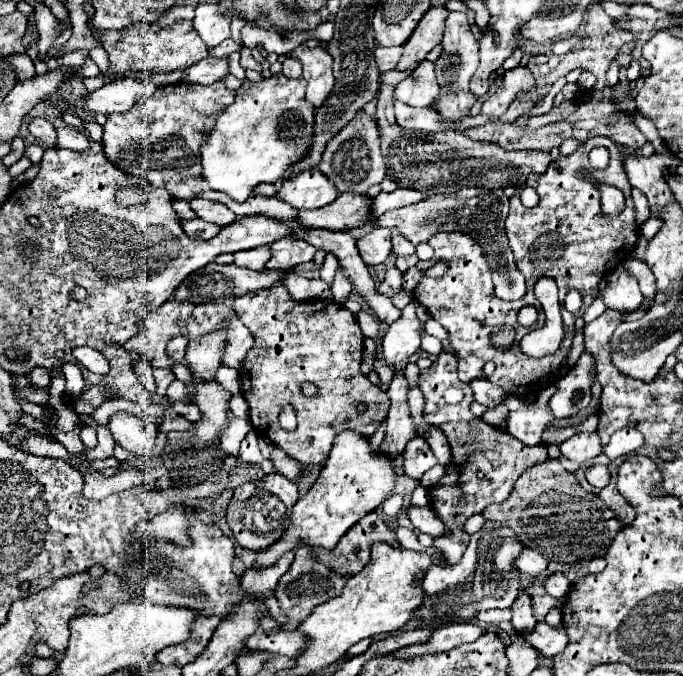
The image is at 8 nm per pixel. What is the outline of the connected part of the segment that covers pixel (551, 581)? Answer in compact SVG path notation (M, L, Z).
M553 572L553 574L545 576L545 578L543 578L543 586L545 586L545 592L547 592L549 596L553 596L553 598L559 598L559 596L567 594L569 588L571 588L567 576L561 574L561 572Z

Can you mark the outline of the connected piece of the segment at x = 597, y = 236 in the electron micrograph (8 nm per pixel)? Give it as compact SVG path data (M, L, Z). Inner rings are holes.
M593 136L587 142L583 142L573 154L569 156L557 156L555 162L549 164L545 174L531 174L535 180L527 180L527 186L533 186L539 194L539 204L533 208L525 208L519 200L519 194L515 194L511 200L509 216L505 221L505 231L510 247L515 257L515 264L523 276L527 278L527 304L533 304L539 310L539 320L535 326L525 328L519 326L519 340L545 324L539 300L533 296L533 284L541 276L551 276L557 280L559 286L559 300L565 298L569 288L577 288L583 294L583 308L589 308L591 302L597 296L597 284L599 280L611 272L619 264L619 260L627 258L627 252L631 254L635 250L639 230L635 226L635 208L631 200L631 184L627 180L627 174L623 172L623 154L619 152L617 144L611 142L607 136ZM593 146L605 146L611 152L609 166L605 170L593 170L589 166L589 150ZM591 172L593 180L597 184L609 184L615 188L621 188L625 194L627 206L621 212L621 218L605 220L599 216L599 198L601 190L595 188L589 178L583 174Z

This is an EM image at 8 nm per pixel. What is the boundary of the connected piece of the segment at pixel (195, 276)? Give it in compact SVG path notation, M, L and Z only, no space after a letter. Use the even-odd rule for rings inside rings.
M207 264L205 268L193 272L191 276L187 276L181 286L175 290L175 298L177 300L187 300L187 302L225 302L227 298L237 298L237 296L243 296L243 294L251 294L251 292L257 292L257 290L263 290L263 288L269 288L271 284L279 282L283 276L289 276L289 274L295 274L293 270L249 270L249 268L239 268L235 264L227 264L227 266L221 266L221 264Z

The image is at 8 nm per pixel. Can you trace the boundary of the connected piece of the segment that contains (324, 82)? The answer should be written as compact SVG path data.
M295 48L293 52L289 52L289 56L297 58L303 64L303 78L307 80L307 100L315 106L321 108L333 86L335 86L335 78L333 78L333 70L331 70L331 56L327 50L323 48Z

